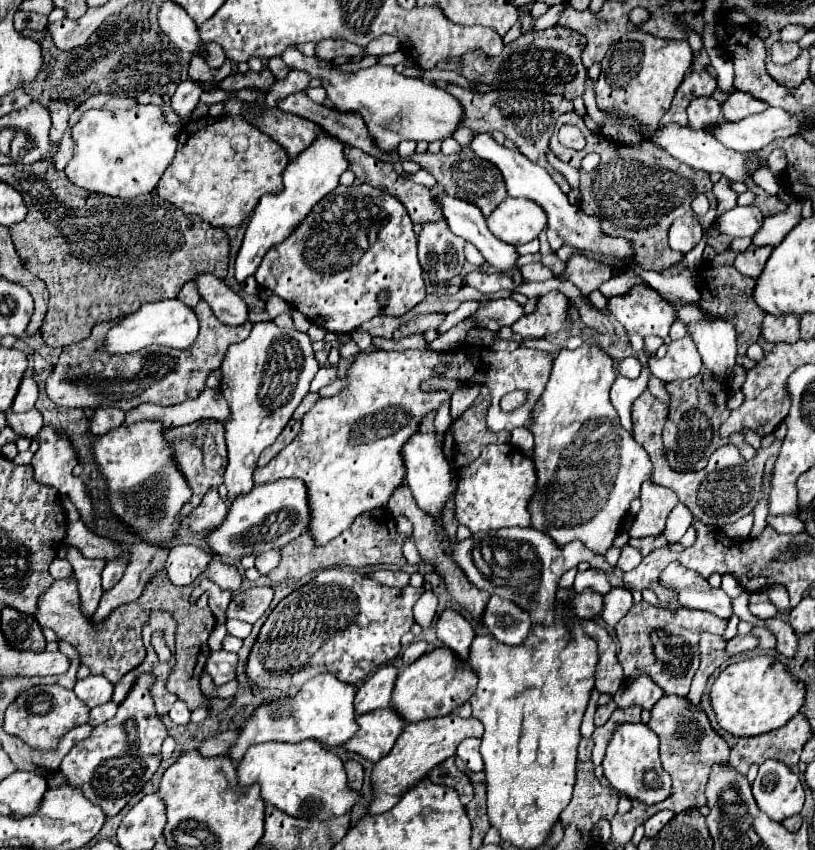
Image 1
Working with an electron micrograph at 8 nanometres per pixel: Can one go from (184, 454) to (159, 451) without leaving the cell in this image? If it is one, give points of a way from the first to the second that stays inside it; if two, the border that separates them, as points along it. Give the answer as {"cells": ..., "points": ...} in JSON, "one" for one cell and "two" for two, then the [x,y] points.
{"cells":"two","points":[[165,430],[164,437],[170,446],[176,467],[183,475],[187,486],[192,492],[191,499],[179,510],[177,515],[178,521],[181,522]]}

